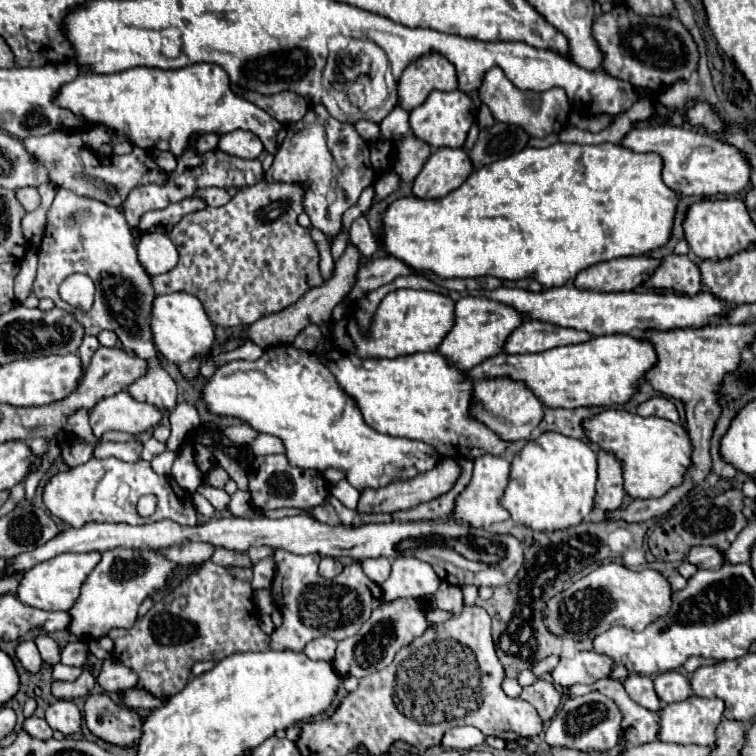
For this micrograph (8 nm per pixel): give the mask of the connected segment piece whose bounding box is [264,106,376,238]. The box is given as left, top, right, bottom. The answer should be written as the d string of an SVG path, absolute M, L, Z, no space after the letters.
M314 106L300 122L288 128L288 136L264 178L268 182L300 184L304 188L302 206L312 226L322 230L328 238L334 238L342 230L342 214L374 184L376 170L370 164L368 142L358 136L354 124L338 122L324 106Z

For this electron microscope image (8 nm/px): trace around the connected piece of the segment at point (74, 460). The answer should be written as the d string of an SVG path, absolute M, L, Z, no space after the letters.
M70 442L64 446L62 450L62 462L68 466L68 468L74 468L78 464L84 464L92 458L92 452L94 452L94 446L90 444L84 444L84 442Z

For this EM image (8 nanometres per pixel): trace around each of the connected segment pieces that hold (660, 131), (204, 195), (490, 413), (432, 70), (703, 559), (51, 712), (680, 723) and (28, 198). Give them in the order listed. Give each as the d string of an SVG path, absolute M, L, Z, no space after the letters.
M650 126L634 128L622 140L622 146L634 152L656 152L664 160L664 182L682 196L716 196L740 194L750 184L752 164L742 150L708 134L700 134L684 126Z
M200 188L196 196L206 200L208 206L224 206L230 202L230 194L224 188Z
M508 376L478 380L474 386L474 398L476 406L472 408L472 416L494 430L500 438L510 442L528 440L544 418L544 404L536 398L536 394L524 382L512 380Z
M440 54L422 56L412 62L398 80L398 104L412 112L432 90L456 90L456 70Z
M698 546L688 552L686 562L698 568L720 568L724 564L724 554L712 546Z
M58 700L46 710L46 722L52 730L60 730L64 736L76 734L82 724L80 710L70 700Z
M690 696L682 702L666 704L660 716L662 742L712 746L716 728L724 716L724 702L718 698Z
M20 188L16 192L16 196L18 196L18 200L24 204L24 208L28 212L32 212L32 210L36 210L40 206L40 194L38 194L36 188Z

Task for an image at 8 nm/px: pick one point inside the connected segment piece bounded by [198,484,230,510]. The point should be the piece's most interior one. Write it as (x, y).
(218, 498)

